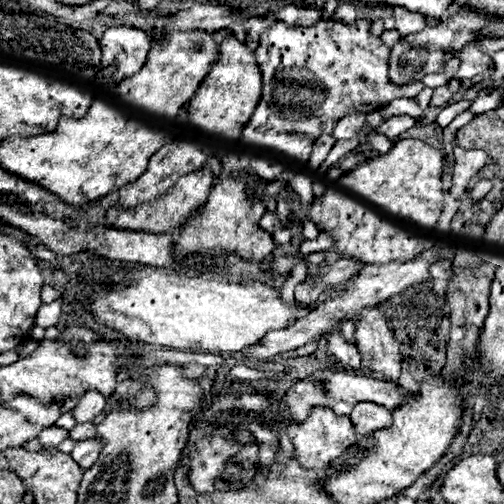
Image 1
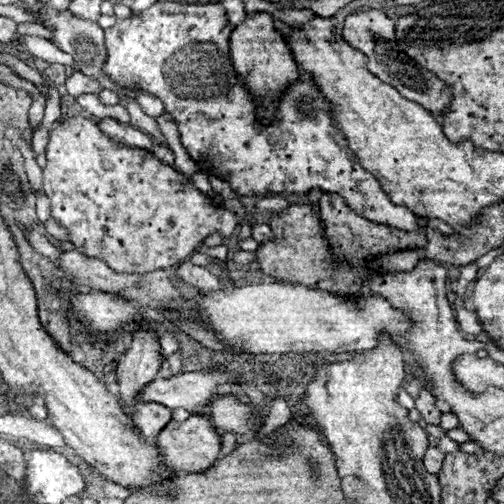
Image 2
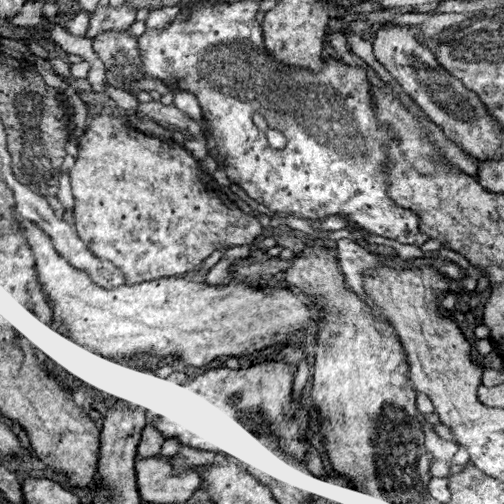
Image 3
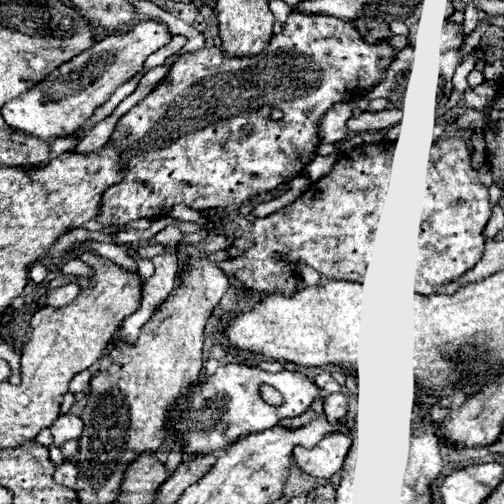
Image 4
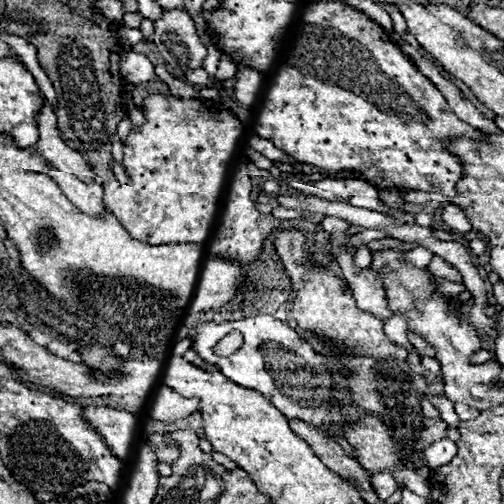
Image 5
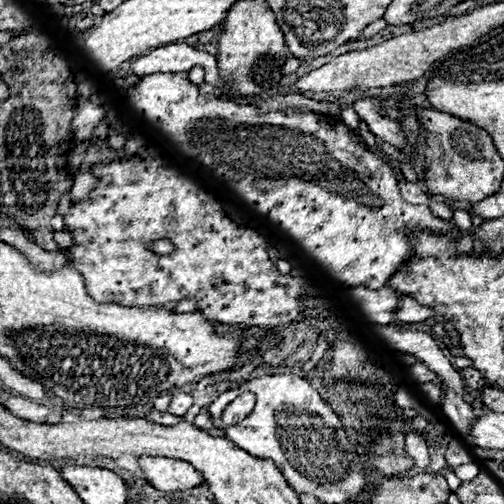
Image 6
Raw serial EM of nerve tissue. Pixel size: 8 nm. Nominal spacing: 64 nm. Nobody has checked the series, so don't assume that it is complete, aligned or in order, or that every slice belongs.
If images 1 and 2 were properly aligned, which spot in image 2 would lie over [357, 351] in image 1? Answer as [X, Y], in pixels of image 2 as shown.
[164, 353]

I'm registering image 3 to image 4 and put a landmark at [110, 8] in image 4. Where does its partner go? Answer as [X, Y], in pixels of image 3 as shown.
[433, 25]

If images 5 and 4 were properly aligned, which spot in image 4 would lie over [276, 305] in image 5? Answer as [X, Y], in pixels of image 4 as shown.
[217, 352]

